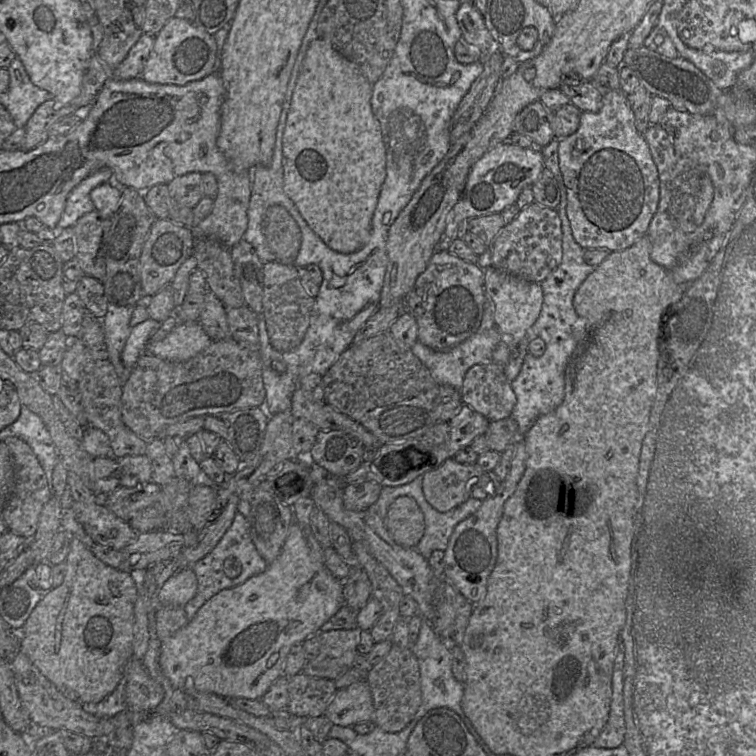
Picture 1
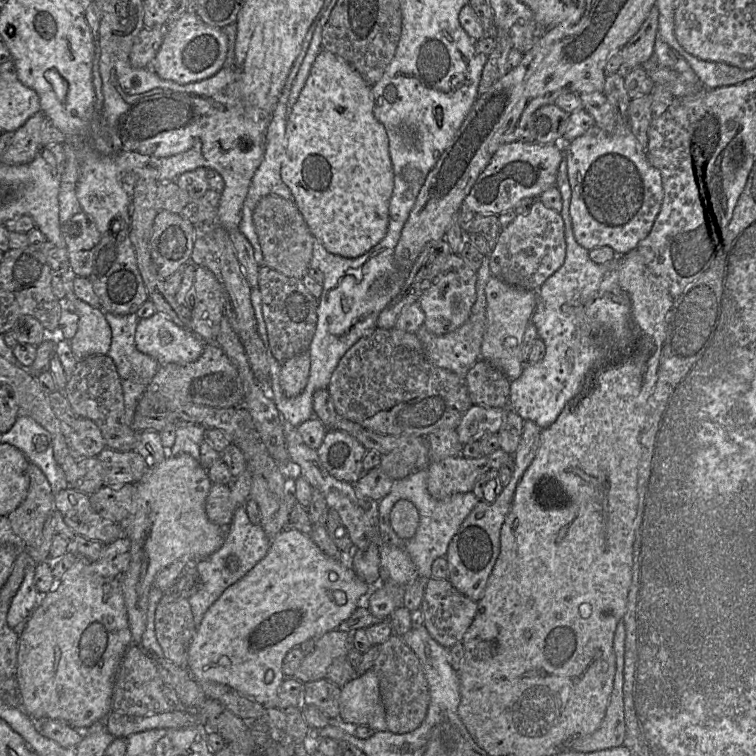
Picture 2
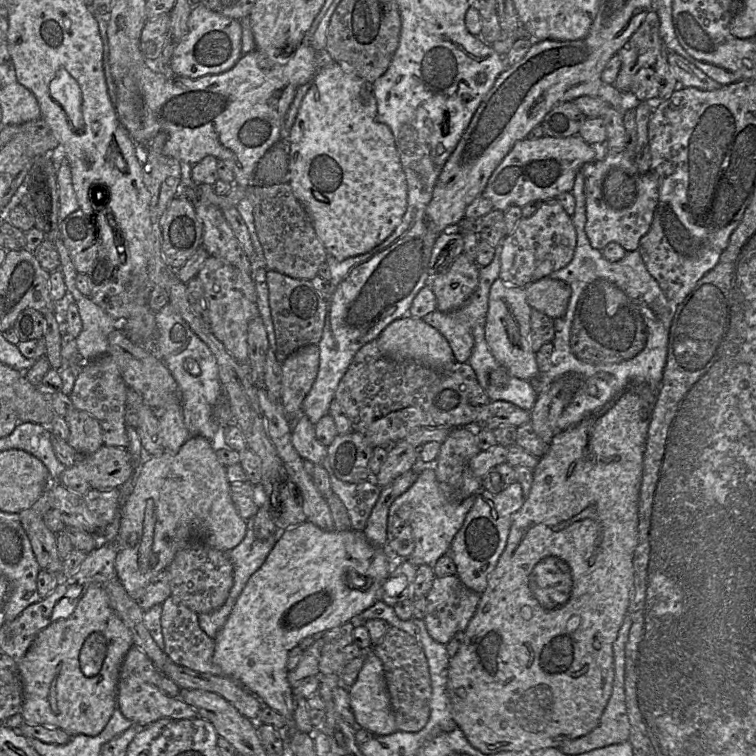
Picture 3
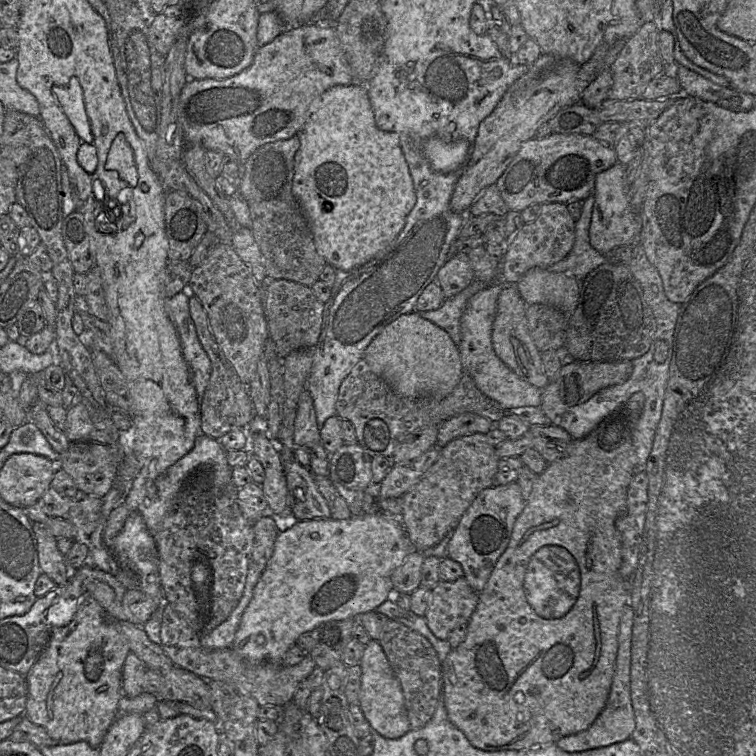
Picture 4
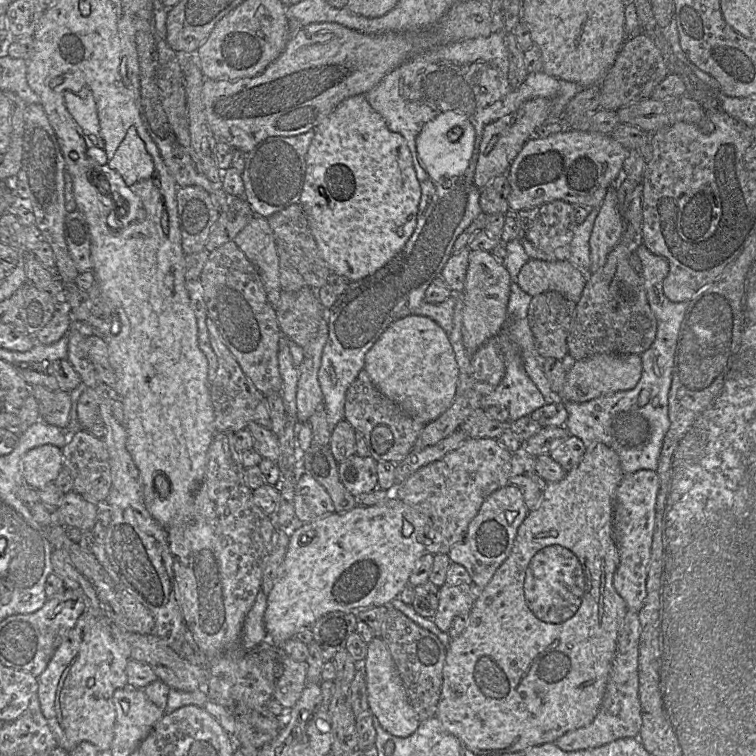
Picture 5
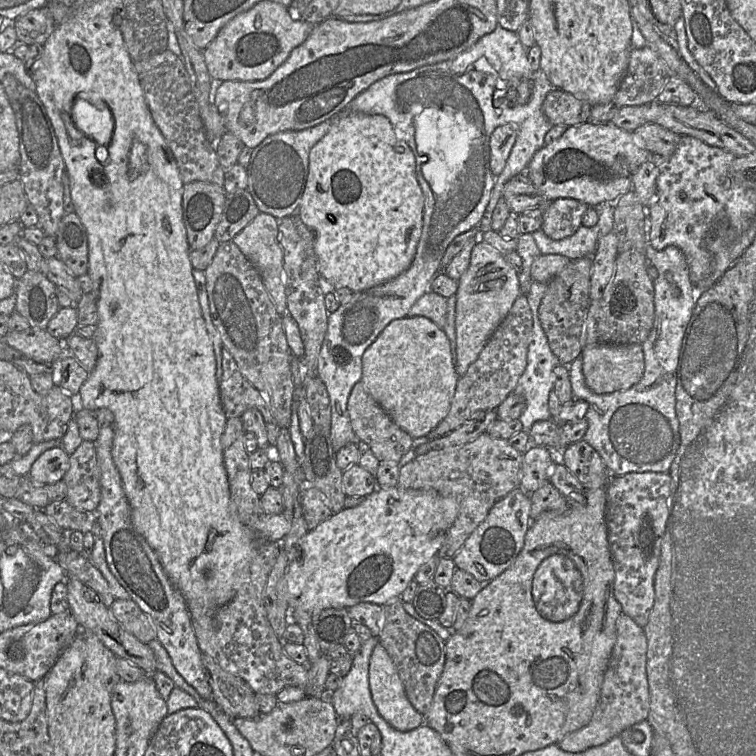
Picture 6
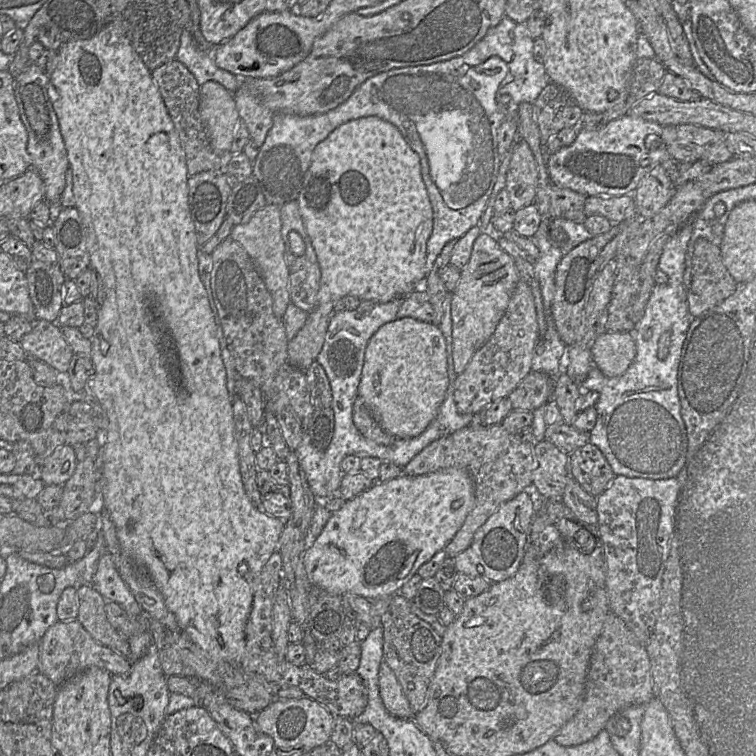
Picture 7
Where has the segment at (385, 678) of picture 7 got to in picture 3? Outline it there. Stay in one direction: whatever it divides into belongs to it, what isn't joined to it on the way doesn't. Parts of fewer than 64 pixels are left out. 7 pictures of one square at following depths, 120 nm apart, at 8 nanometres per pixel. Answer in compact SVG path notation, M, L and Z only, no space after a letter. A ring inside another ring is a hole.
M372 647L364 652L364 664L355 683L348 689L350 706L358 727L375 736L390 735L398 730L390 706L383 664Z

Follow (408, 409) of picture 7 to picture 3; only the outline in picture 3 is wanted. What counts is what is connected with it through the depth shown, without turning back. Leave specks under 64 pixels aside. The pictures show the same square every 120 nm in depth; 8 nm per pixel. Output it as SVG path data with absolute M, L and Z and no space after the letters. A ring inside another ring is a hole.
M408 314L388 325L377 338L377 343L384 357L416 361L436 371L448 371L457 362L447 339L437 329Z

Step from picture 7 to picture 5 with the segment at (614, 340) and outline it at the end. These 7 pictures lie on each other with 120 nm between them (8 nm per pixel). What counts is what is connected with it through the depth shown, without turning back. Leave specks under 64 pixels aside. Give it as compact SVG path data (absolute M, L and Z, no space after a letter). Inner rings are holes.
M597 354L577 361L567 372L558 397L564 402L584 403L619 391L632 390L642 375L642 360L638 354Z

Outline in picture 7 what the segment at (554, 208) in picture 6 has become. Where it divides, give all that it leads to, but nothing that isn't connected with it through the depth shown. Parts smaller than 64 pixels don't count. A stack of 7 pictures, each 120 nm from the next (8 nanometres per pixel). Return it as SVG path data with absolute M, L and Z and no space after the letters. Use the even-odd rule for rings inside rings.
M633 194L619 197L587 197L584 205L587 217L601 215L612 224L619 224L635 213Z

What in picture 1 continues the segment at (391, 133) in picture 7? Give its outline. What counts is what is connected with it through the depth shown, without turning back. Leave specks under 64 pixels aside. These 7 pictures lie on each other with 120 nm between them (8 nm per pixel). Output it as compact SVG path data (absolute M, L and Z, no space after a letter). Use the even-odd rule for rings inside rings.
M320 38L312 40L296 81L282 138L283 189L285 194L294 202L307 224L323 242L332 250L343 254L356 252L369 241L373 214L386 177L386 147L381 125L371 108L372 87L373 84L367 80L360 68L343 57L329 42Z

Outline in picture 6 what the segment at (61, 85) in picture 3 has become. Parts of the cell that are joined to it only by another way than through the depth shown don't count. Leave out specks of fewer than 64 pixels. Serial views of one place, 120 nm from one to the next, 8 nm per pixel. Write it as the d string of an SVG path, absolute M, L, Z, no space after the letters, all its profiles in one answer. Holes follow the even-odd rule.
M76 98L71 109L73 122L84 135L107 146L114 130L110 109L100 100Z

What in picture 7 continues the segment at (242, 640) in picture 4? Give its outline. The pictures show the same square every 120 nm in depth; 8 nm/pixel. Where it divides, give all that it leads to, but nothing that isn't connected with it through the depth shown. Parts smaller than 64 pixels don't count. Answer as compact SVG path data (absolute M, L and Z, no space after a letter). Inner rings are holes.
M456 467L443 468L435 472L416 476L403 473L396 478L384 482L376 482L369 489L361 492L354 498L346 500L339 510L332 512L331 517L316 537L313 545L305 551L303 563L307 577L312 584L337 595L350 592L367 599L374 599L383 595L399 593L399 589L417 572L418 568L430 560L436 552L444 549L453 539L463 525L468 513L472 510L474 503L475 492L473 481L465 470Z

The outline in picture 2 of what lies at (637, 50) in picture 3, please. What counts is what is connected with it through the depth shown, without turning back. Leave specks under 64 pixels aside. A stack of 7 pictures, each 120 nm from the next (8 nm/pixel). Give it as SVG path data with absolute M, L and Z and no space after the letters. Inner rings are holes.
M654 5L638 32L622 47L623 63L620 72L624 75L649 60L654 52L658 36L659 11Z

